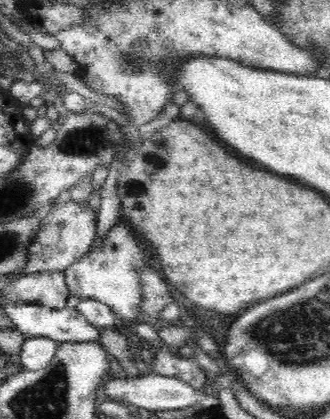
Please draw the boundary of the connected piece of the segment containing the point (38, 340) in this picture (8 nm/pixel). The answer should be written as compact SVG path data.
M27 337L21 347L20 361L24 370L44 369L56 355L59 344L48 337Z

